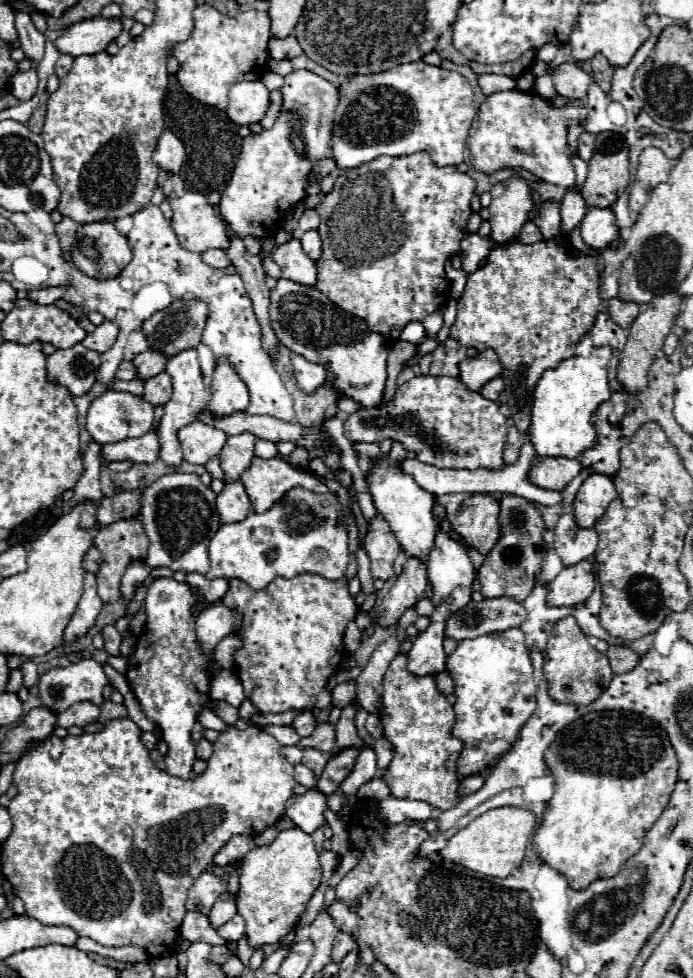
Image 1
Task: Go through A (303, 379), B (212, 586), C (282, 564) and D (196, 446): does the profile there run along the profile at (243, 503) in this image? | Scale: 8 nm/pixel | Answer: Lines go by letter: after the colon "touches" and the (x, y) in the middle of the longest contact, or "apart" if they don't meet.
A: apart
B: apart
C: touches (239, 520)
D: apart

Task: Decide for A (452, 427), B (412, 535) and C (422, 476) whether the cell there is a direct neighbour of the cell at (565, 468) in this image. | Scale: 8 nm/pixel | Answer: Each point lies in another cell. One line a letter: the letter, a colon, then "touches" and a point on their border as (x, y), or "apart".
A: apart
B: apart
C: touches (535, 484)

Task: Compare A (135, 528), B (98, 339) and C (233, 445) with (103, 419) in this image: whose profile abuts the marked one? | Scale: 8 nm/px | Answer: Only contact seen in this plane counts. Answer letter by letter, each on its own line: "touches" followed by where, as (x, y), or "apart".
A: apart
B: apart
C: apart

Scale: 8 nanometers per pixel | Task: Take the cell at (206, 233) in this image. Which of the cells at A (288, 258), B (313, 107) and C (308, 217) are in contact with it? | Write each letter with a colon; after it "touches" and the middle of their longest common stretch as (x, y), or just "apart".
A: apart
B: touches (223, 220)
C: apart

